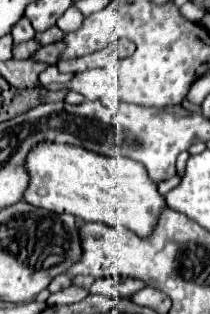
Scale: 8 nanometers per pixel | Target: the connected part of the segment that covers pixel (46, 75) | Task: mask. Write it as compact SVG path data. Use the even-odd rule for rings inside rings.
M48 66L46 70L42 70L38 74L40 86L48 86L48 88L52 88L52 86L66 86L70 82L70 78L72 78L72 74L62 74L62 72L58 72L56 66Z

